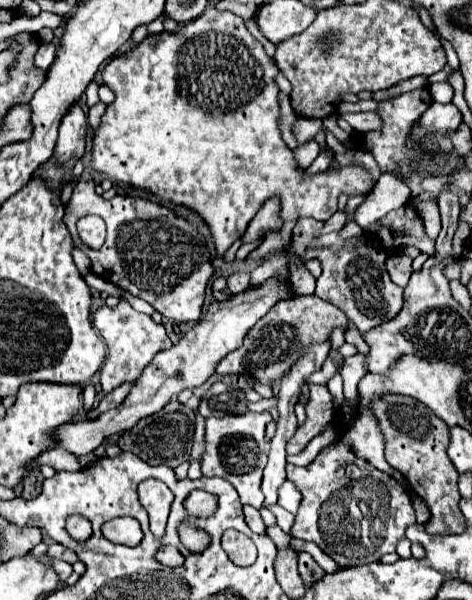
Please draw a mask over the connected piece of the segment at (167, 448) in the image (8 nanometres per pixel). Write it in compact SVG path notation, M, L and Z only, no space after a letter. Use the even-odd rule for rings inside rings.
M176 397L162 407L162 411L148 415L140 419L132 429L124 431L118 439L118 445L122 451L130 451L148 465L168 465L178 467L180 463L188 461L190 449L192 449L192 437L194 437L194 411L186 405L182 405Z

